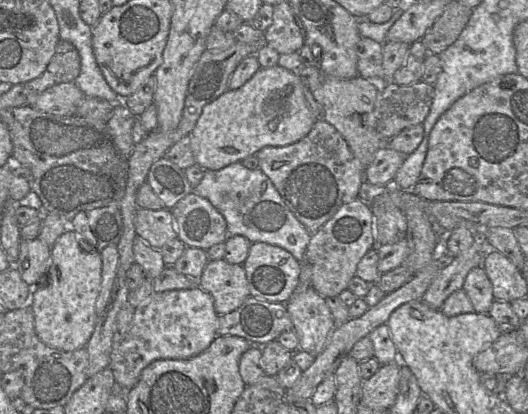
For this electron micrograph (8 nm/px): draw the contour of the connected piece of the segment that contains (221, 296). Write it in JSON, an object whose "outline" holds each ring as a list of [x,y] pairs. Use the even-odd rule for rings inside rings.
{"outline":[[[224,258],[209,260],[198,278],[198,286],[211,295],[218,315],[224,315],[236,310],[250,296],[244,267],[242,265],[230,264]]]}

